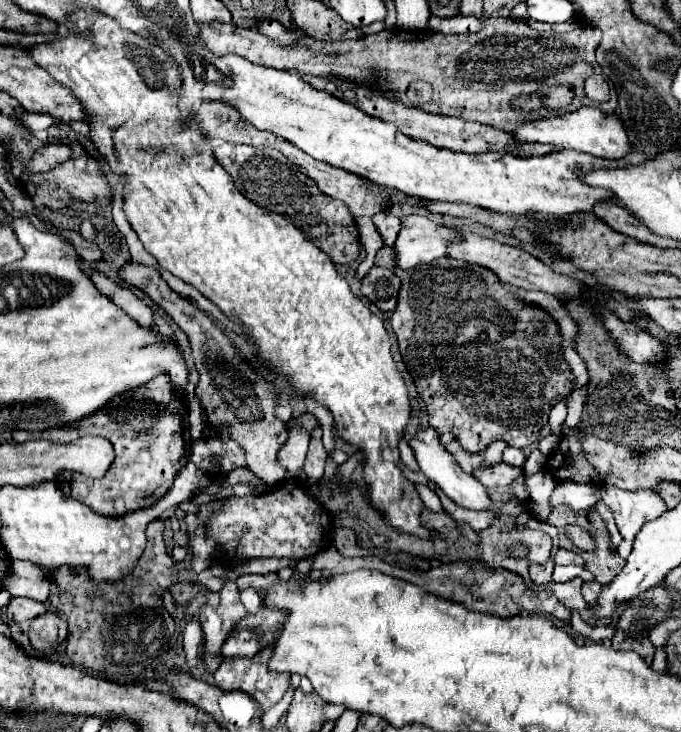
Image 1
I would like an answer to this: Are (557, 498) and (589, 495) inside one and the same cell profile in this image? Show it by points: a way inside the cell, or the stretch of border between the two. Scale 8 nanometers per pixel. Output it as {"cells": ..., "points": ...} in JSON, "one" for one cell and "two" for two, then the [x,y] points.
{"cells":"one","points":[[559,495]]}

